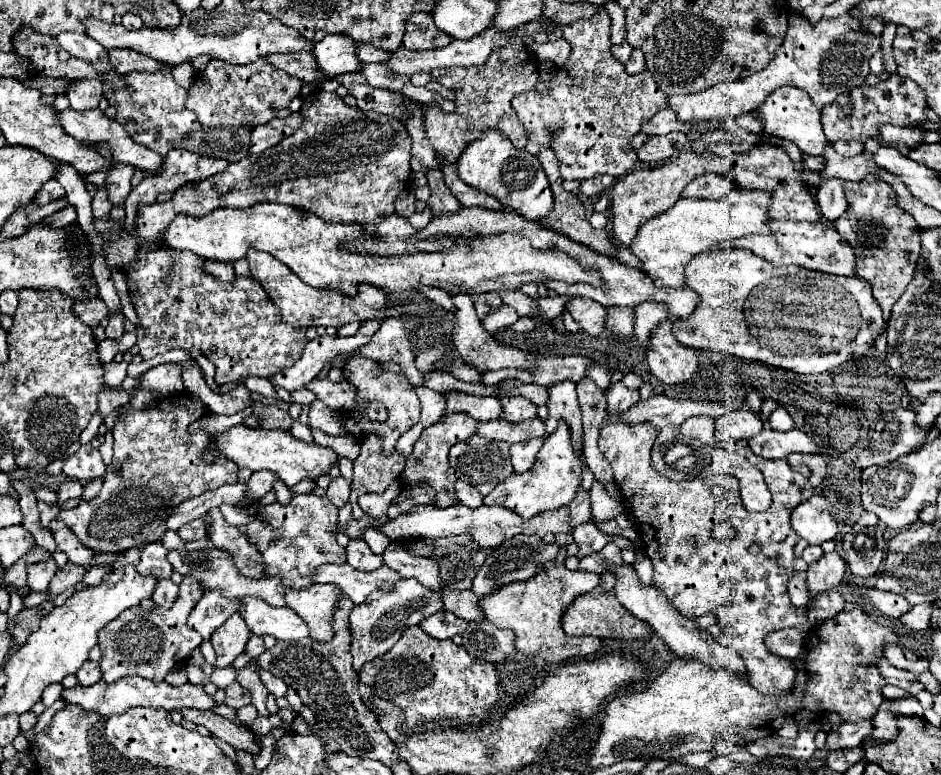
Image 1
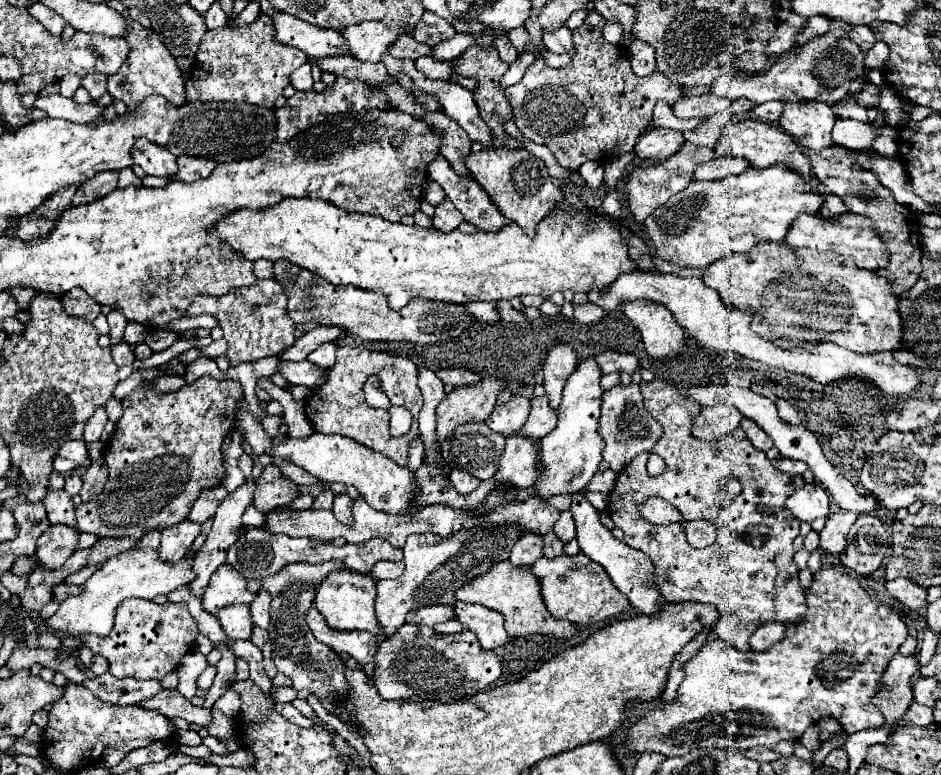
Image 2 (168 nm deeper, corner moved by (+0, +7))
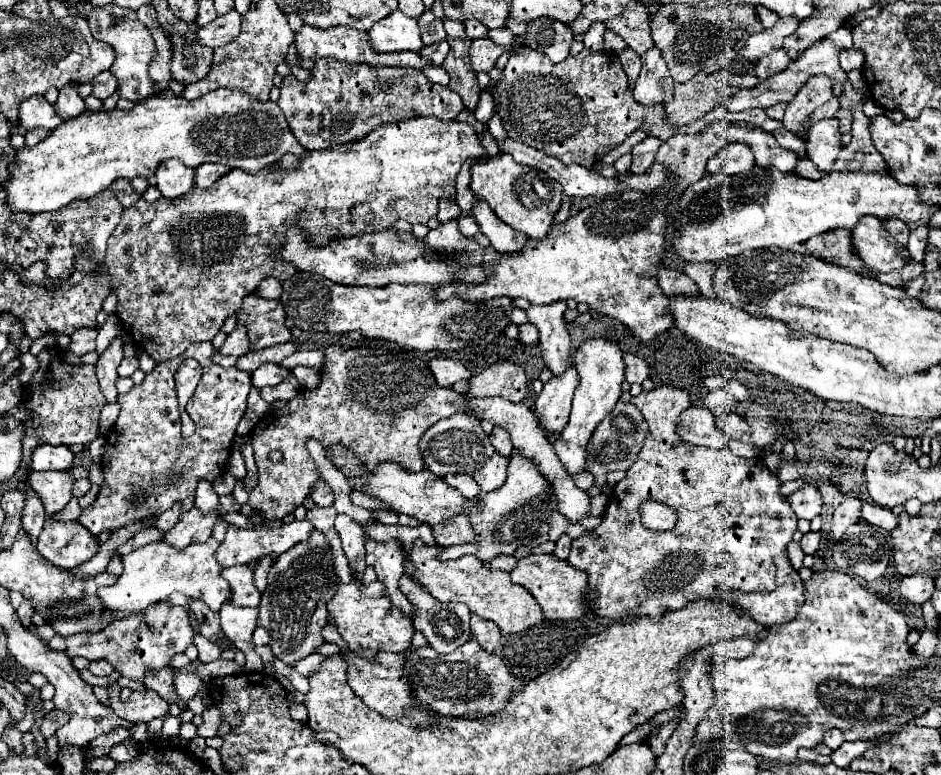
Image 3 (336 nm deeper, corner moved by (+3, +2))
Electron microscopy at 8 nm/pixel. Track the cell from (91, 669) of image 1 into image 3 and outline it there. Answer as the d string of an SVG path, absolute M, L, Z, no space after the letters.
M91 661L87 669L97 677L107 677L113 671L113 667L109 663L105 663L105 661Z

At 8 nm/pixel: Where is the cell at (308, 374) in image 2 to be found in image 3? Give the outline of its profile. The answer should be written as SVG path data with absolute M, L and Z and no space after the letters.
M265 363L251 373L251 379L253 379L253 385L261 389L265 385L277 385L277 383L289 379L289 375L291 375L291 369L275 365L275 363Z

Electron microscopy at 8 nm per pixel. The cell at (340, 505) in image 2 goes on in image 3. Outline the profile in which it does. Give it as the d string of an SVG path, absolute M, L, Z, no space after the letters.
M337 515L335 529L343 541L343 551L349 559L349 567L357 571L355 579L361 581L361 571L365 571L365 539L361 525L347 515Z

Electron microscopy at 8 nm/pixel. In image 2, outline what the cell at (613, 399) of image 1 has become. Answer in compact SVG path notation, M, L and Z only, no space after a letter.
M636 384L614 386L612 390L606 390L602 396L600 408L602 408L602 414L600 414L598 430L606 444L602 450L602 456L614 472L620 472L628 462L632 462L634 456L642 452L650 452L652 446L662 436L662 426L658 422L646 422L648 412L644 410L644 398Z

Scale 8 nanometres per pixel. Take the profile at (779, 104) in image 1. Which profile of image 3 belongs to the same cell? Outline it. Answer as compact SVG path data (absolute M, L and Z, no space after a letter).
M821 119L811 127L811 133L807 135L807 157L819 171L831 171L839 149L841 133L837 129L837 119Z

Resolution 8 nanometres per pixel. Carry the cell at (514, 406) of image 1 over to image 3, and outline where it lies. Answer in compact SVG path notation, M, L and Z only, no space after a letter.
M493 427L493 431L491 431L491 443L493 443L493 447L495 447L497 453L501 453L505 457L511 457L513 443L511 443L511 437L509 437L509 431L507 429Z

